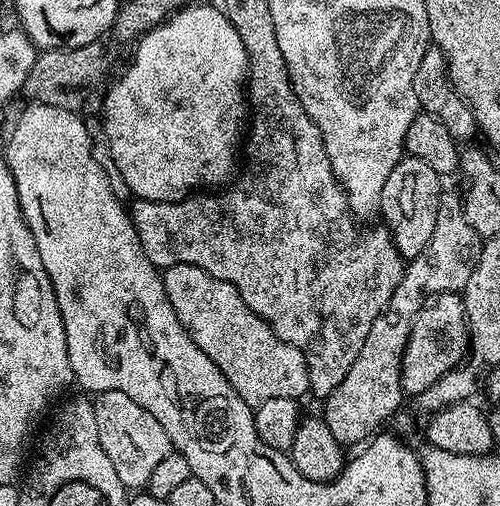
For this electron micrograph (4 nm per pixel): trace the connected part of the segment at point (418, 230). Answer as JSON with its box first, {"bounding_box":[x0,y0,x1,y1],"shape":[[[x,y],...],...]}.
{"bounding_box":[379,155,441,262],"shape":[[[404,155],[403,159],[393,166],[393,174],[385,178],[385,190],[381,190],[379,216],[382,223],[391,231],[393,242],[403,256],[410,262],[414,256],[421,254],[433,238],[433,225],[437,222],[437,206],[441,195],[441,177],[433,166],[421,162],[421,158]]]}

